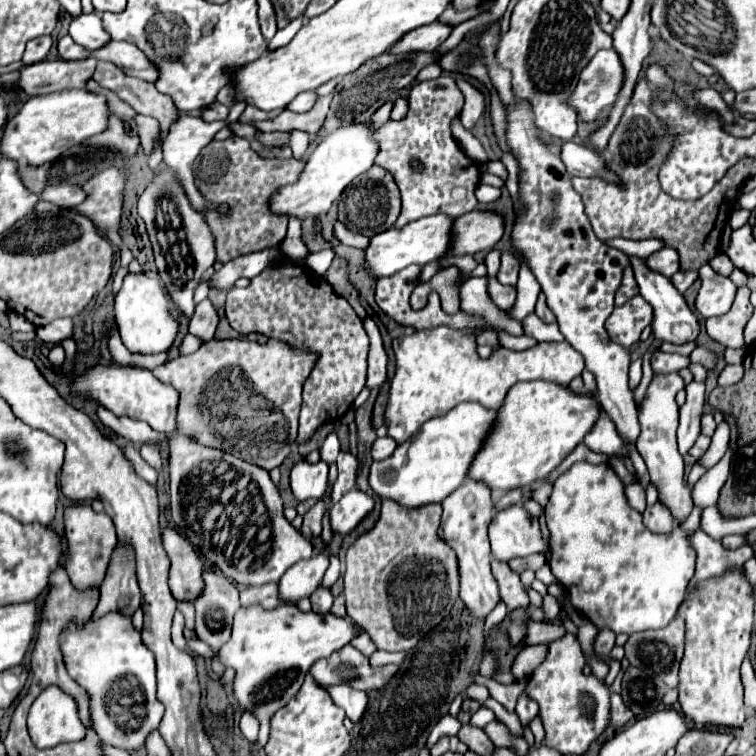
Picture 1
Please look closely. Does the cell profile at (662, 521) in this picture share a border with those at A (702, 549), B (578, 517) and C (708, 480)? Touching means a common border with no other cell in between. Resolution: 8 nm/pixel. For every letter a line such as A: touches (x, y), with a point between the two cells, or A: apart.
A: apart
B: touches (655, 531)
C: apart

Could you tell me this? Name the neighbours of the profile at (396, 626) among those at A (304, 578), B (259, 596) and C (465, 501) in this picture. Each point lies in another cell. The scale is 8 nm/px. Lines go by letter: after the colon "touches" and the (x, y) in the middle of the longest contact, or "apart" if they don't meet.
A: apart
B: apart
C: touches (451, 549)

